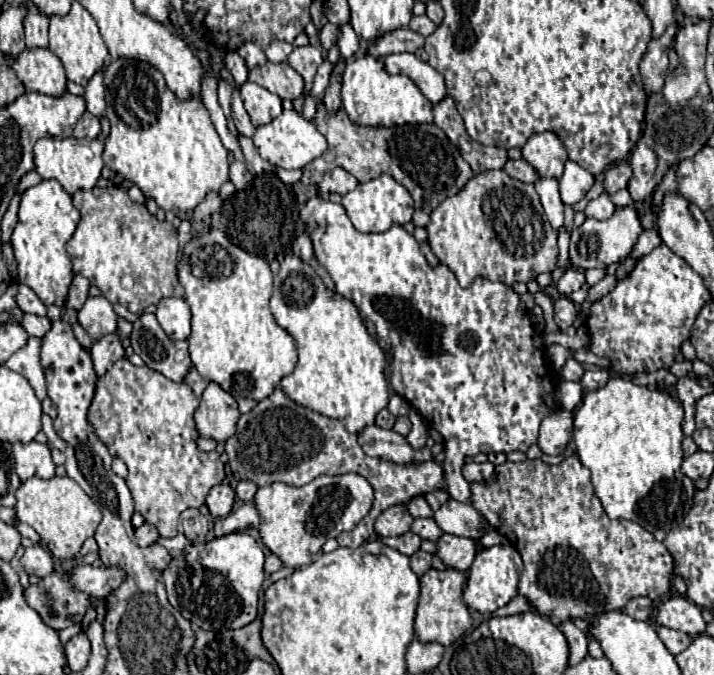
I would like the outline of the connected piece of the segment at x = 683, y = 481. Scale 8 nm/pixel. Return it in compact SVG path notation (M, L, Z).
M612 375L602 389L588 391L584 395L582 405L574 409L574 445L582 465L586 465L592 473L596 497L602 501L610 519L630 519L648 531L670 531L674 525L678 525L678 521L682 521L682 517L686 517L696 487L694 481L688 479L680 469L684 439L682 421L682 401L668 393L636 385L626 375Z

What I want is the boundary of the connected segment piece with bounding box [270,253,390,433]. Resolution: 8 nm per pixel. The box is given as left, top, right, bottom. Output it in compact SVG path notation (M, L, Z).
M288 253L280 265L278 275L274 277L274 293L270 299L270 309L278 325L284 327L296 339L296 347L298 347L296 369L280 381L284 393L292 401L312 411L318 411L332 419L340 419L350 433L360 433L366 425L372 425L376 413L386 409L388 405L390 387L384 375L384 367L386 367L384 351L376 343L374 335L368 331L364 317L356 309L356 305L350 299L330 291L308 263L304 263L294 253Z

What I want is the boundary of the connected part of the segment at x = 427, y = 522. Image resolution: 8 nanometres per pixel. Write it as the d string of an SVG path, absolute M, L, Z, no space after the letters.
M418 517L412 523L410 531L416 533L420 539L428 539L428 541L438 541L442 537L442 529L438 529L438 525L436 525L434 519L422 519L422 517Z

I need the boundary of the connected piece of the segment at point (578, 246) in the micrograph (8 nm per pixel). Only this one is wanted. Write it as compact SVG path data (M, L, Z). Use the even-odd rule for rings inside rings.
M620 207L610 219L598 221L598 219L586 219L580 227L572 231L570 237L570 263L574 267L590 269L590 267L602 267L618 263L620 259L626 259L632 251L632 245L636 243L638 235L642 233L642 225L638 219L638 213L634 207Z

